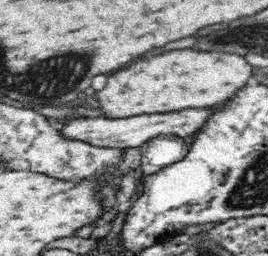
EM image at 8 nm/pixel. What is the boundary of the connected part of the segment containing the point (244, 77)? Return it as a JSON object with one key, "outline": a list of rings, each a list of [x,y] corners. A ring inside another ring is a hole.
{"outline":[[[194,47],[166,51],[150,59],[140,59],[128,69],[108,77],[102,91],[95,92],[100,111],[112,119],[135,115],[170,114],[218,106],[234,91],[252,81],[252,66],[232,52],[202,51]]]}

